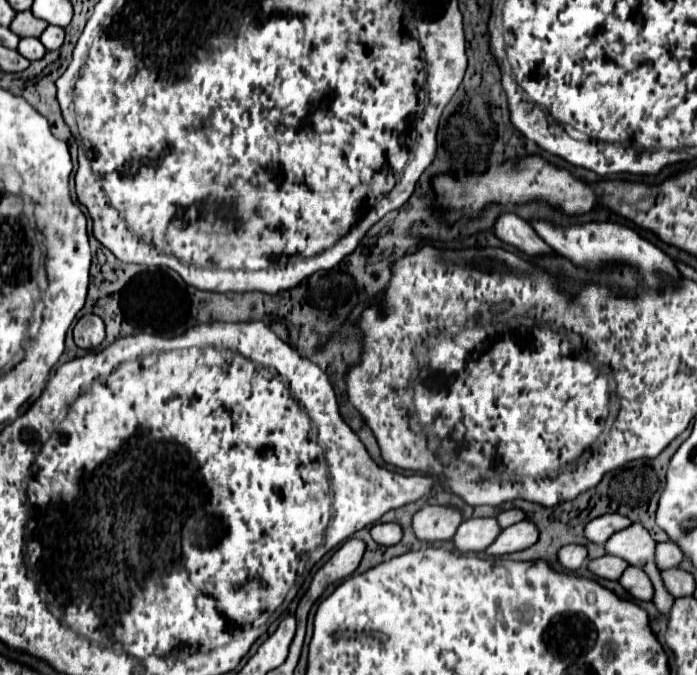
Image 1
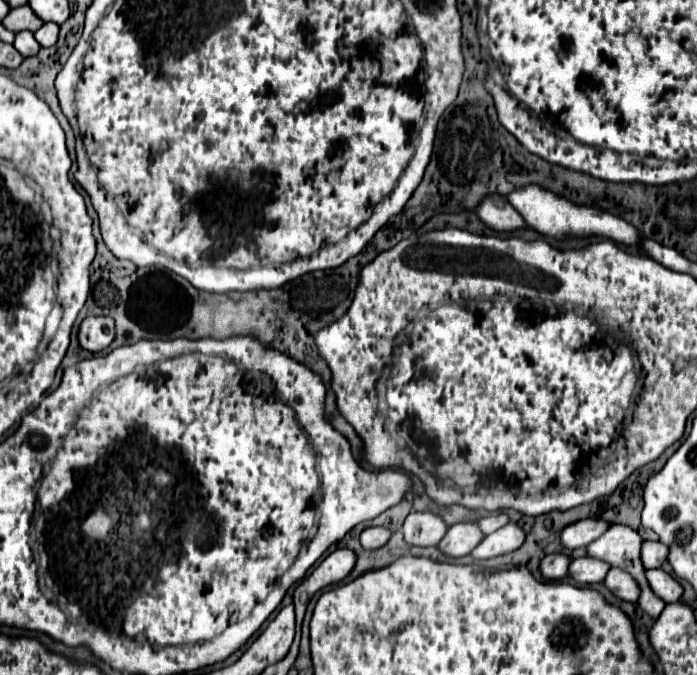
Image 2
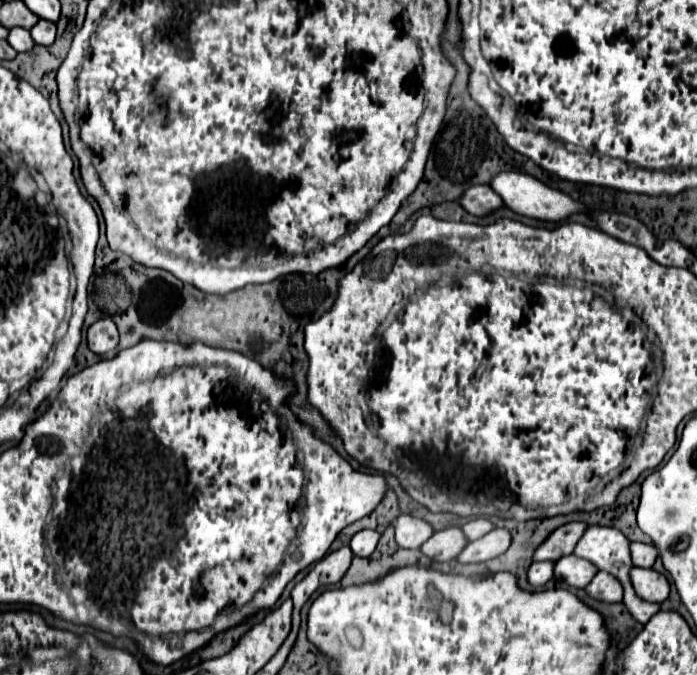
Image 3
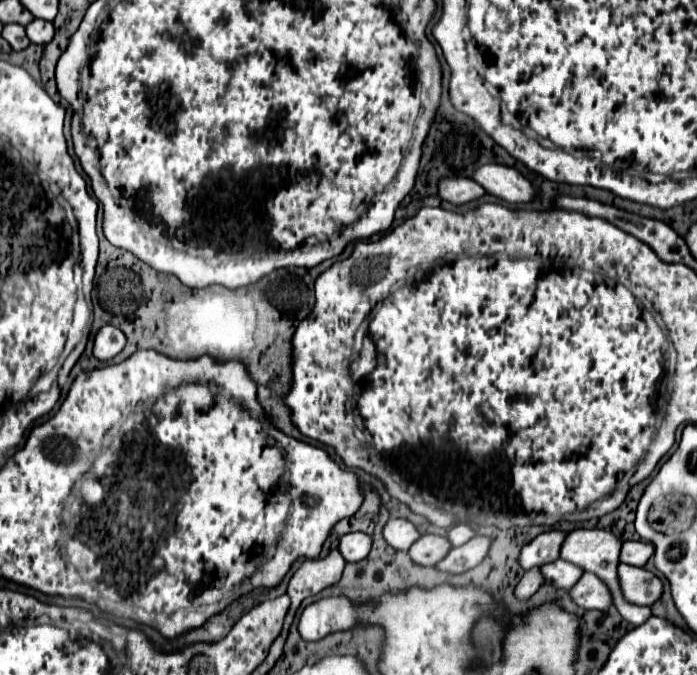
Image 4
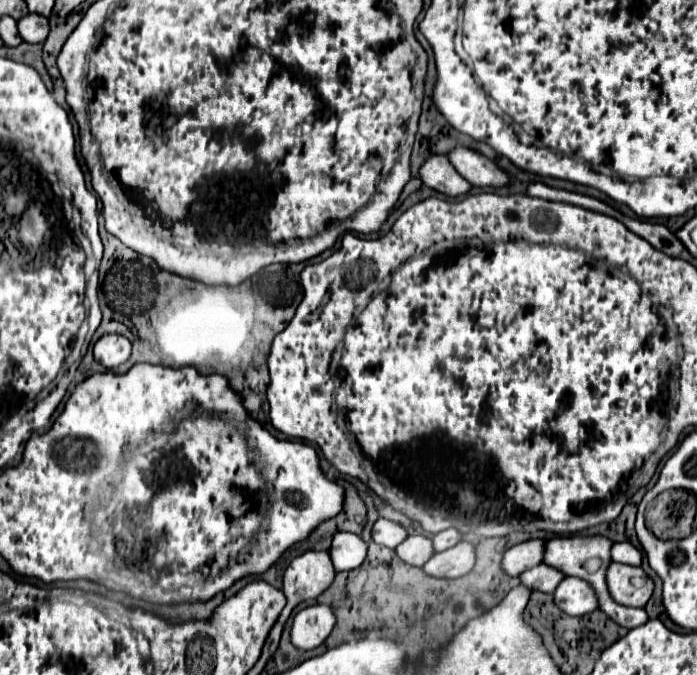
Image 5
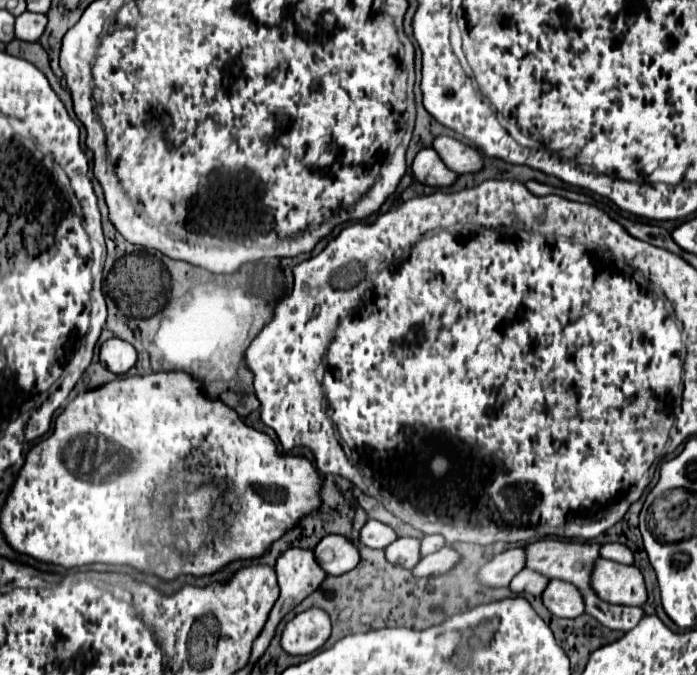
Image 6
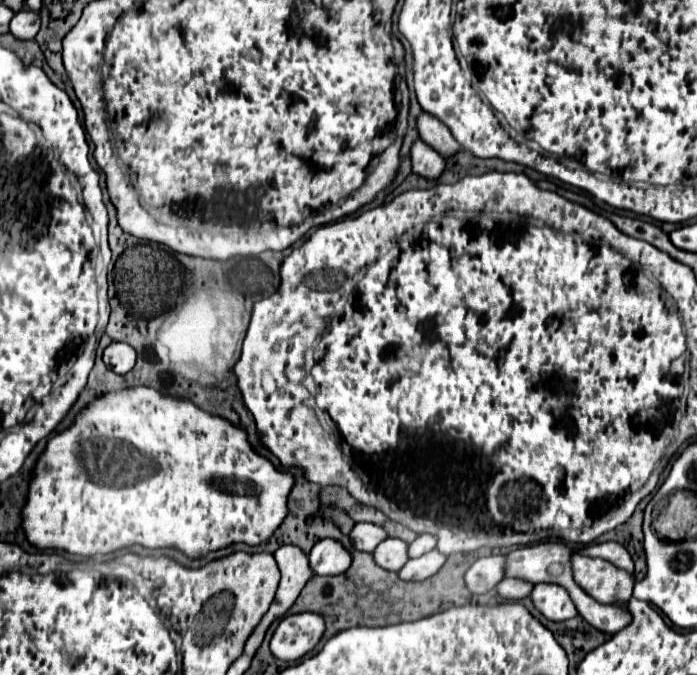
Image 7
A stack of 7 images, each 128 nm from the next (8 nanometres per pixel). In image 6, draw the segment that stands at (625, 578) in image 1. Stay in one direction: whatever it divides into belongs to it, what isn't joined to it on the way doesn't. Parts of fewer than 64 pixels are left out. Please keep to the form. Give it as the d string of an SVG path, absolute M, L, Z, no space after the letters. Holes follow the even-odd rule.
M562 580L548 582L546 590L542 592L542 602L558 618L576 618L584 614L584 602L578 588Z

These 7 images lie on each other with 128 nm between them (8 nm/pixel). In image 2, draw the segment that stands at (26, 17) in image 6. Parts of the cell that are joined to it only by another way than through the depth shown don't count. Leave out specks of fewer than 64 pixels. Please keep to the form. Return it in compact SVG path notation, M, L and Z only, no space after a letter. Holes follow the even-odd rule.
M46 22L42 28L36 30L34 38L42 44L42 46L54 46L58 40L58 26L54 22Z

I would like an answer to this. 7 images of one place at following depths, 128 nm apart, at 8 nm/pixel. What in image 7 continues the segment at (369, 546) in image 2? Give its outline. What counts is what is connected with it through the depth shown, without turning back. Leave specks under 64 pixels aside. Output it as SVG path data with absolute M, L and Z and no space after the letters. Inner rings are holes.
M324 538L320 540L312 552L308 554L310 558L310 568L316 576L336 576L336 574L342 574L352 558L350 558L350 552L336 540L332 538Z

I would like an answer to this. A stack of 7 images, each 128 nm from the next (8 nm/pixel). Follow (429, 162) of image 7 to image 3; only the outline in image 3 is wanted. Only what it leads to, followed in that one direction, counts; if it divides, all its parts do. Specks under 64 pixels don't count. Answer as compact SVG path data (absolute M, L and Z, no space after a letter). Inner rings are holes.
M480 184L466 188L466 192L458 198L458 204L474 216L486 216L502 206L502 198L488 184Z

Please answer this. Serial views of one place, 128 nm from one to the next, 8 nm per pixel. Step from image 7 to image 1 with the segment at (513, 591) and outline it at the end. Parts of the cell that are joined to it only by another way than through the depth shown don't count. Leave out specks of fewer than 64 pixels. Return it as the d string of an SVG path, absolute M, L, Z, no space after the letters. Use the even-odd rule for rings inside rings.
M602 556L602 558L596 558L596 560L590 560L586 564L586 568L598 576L598 578L604 578L604 580L618 580L618 576L624 572L628 564L616 556Z

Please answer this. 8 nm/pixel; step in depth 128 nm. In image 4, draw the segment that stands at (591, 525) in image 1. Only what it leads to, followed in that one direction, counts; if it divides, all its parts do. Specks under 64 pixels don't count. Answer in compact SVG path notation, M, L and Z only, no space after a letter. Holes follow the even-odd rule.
M550 530L550 532L536 536L526 546L522 546L522 550L518 554L518 564L522 566L522 570L532 570L536 566L558 560L558 552L564 542L564 536L566 536L564 532Z

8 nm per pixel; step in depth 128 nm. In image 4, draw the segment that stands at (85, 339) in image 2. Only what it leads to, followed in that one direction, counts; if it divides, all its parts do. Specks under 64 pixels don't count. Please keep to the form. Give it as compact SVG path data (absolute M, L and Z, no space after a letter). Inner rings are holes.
M104 326L94 338L94 356L100 362L108 362L118 356L126 346L126 336L114 326Z

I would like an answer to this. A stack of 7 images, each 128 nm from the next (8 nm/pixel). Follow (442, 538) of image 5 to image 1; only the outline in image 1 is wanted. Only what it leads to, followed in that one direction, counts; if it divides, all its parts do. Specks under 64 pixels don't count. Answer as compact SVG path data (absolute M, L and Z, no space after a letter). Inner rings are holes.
M512 508L512 510L500 512L500 514L496 516L496 520L498 520L500 528L508 528L508 526L512 526L512 524L516 524L516 522L524 520L524 512L522 512L522 510L518 510L518 508Z

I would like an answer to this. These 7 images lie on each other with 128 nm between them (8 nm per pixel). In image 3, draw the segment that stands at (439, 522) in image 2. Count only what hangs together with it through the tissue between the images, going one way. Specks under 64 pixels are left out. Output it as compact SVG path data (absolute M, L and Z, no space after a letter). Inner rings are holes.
M400 514L394 522L394 536L400 548L420 548L432 536L432 526L420 518L412 518L408 514Z

